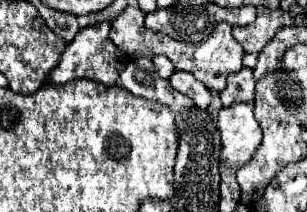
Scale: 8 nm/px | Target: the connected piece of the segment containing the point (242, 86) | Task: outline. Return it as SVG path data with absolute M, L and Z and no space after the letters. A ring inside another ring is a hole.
M244 67L240 73L230 75L226 89L220 93L224 107L228 107L236 101L252 101L254 99L254 85L256 85L256 81L252 77L252 69L248 69L248 67Z

